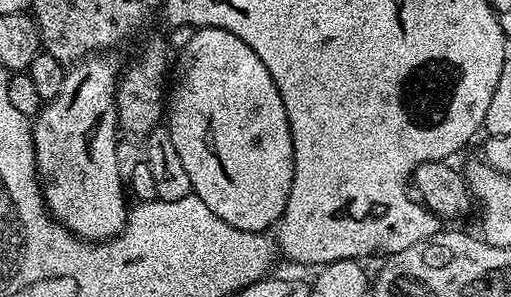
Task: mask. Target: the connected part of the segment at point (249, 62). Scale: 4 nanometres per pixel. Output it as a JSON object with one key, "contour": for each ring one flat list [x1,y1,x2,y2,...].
{"contour":[[205,26,197,29,187,42,183,43,180,54,180,79,176,82,176,87,171,87,170,93,166,98,166,129,170,132,170,140,174,140,174,148,178,148,178,157,182,159,182,165,186,167,187,174,190,175,192,193,196,194,226,224,234,228,242,228,246,232,268,232,279,223,284,217,286,200,290,196,290,184,294,176,294,148,292,147,292,133,290,124,286,116,286,104,282,104,282,96,270,76,266,72,266,64,258,60,254,48,250,48,238,36,226,32,222,28,210,28]]}

